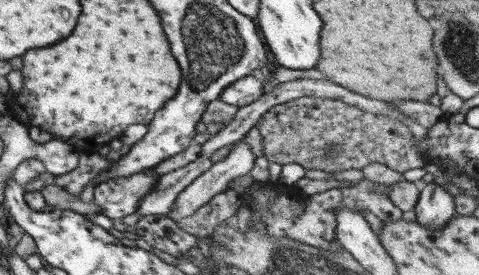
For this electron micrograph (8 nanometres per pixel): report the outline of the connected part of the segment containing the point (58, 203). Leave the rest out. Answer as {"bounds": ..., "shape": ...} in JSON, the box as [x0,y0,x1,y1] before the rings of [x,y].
{"bounds":[41,182,100,216],"shape":[[[55,182],[46,185],[41,190],[41,193],[44,196],[46,207],[48,207],[48,210],[43,210],[44,213],[52,211],[50,209],[70,209],[85,216],[100,213],[100,207],[94,201],[84,203],[80,198],[76,197],[76,193],[69,193],[68,189],[59,187]]]}

